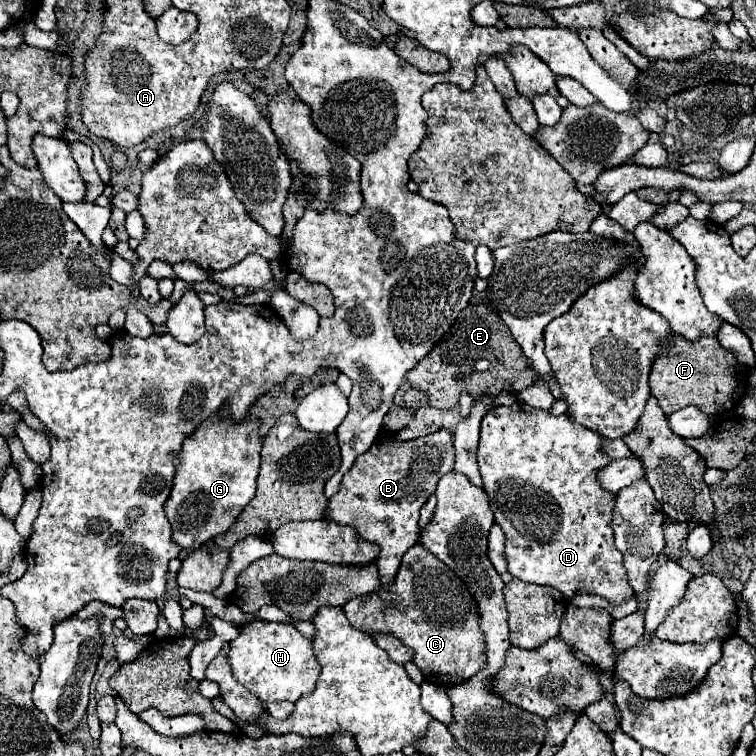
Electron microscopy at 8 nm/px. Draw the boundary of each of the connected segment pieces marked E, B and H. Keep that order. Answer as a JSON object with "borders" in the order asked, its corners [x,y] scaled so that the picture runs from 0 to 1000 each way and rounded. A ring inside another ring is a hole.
{"borders":[[[[623,401],[604,419],[604,427],[597,433],[597,438],[591,438],[591,443],[586,443],[586,448],[573,459],[570,470],[565,470],[565,475],[552,480],[538,493],[538,504],[544,512],[560,517],[573,538],[597,541],[607,530],[607,517],[618,517],[626,528],[634,528],[634,522],[644,520],[657,522],[660,517],[687,520],[710,504],[710,493],[702,491],[702,480],[660,417],[639,401]],[[636,475],[649,480],[644,491],[628,488],[628,480]]],[[[591,567],[546,583],[499,581],[491,597],[475,602],[464,623],[454,631],[448,652],[435,660],[433,679],[440,679],[440,689],[470,697],[478,713],[496,716],[501,721],[501,741],[497,743],[501,776],[493,784],[509,782],[520,774],[530,737],[554,713],[554,673],[573,655],[578,636],[589,626],[599,623],[599,612],[599,573]]],[[[337,821],[327,829],[319,829],[316,843],[306,851],[303,877],[311,888],[311,896],[329,909],[351,933],[361,927],[385,927],[393,930],[396,922],[409,919],[417,911],[422,896],[422,877],[414,866],[411,845],[401,843],[382,824],[356,824]]]]}

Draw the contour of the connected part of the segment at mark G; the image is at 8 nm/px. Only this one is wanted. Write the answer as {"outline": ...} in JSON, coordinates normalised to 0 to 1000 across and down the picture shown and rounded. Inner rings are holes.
{"outline":[[[279,554],[279,560],[269,560],[269,565],[258,570],[258,581],[247,581],[247,586],[242,586],[237,628],[231,628],[231,644],[226,649],[226,660],[221,663],[221,687],[226,687],[231,718],[237,718],[242,726],[253,726],[298,705],[311,692],[321,671],[337,657],[337,636],[345,610],[343,597],[343,560],[316,560],[316,565],[300,565],[295,554]]]}

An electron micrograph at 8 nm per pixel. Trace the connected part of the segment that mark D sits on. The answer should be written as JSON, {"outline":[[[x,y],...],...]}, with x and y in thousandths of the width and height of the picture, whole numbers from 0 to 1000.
{"outline":[[[681,530],[679,536],[657,538],[639,552],[631,610],[655,692],[671,708],[668,734],[679,763],[697,771],[729,774],[750,792],[761,776],[776,776],[776,782],[787,782],[787,787],[798,787],[800,792],[808,792],[808,798],[821,798],[821,792],[835,787],[835,776],[829,753],[824,750],[824,734],[811,721],[808,684],[813,655],[800,649],[790,636],[792,620],[811,610],[795,591],[798,578],[761,560],[753,549],[731,549],[729,544],[705,541]]]}

